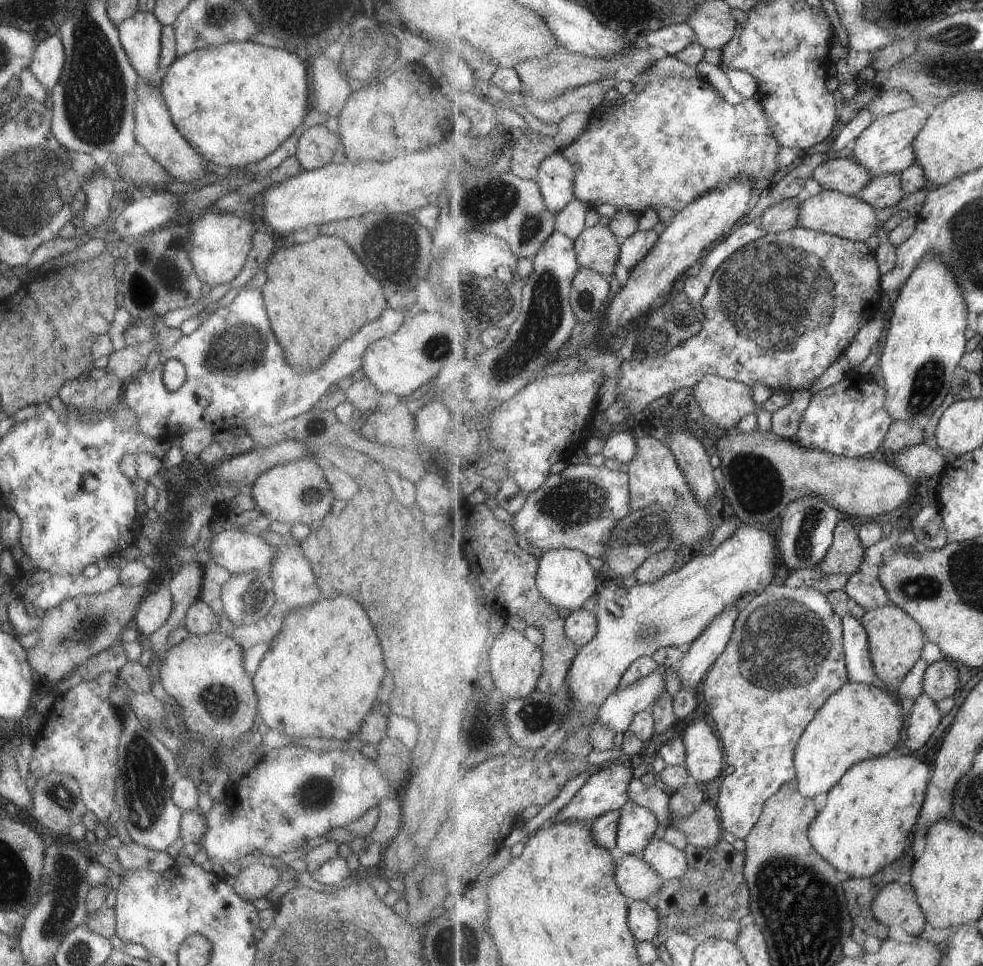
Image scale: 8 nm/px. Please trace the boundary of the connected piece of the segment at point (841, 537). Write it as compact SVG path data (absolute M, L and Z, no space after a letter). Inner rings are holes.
M843 517L836 526L835 540L832 549L825 560L817 569L824 573L846 574L850 577L858 573L865 562L865 545L860 537L860 532Z

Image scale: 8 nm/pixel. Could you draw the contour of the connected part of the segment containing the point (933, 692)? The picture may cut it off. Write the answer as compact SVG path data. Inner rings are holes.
M940 658L930 664L924 678L925 693L930 694L936 701L947 696L955 697L955 692L961 686L959 668L952 660Z

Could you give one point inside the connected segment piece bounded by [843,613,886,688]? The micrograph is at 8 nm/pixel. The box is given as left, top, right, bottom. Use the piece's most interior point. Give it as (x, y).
(856, 638)

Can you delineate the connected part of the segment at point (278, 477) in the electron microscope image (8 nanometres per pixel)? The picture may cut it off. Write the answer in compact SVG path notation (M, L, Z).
M309 457L282 462L268 468L245 492L253 499L260 514L269 521L277 520L291 525L297 523L310 525L313 520L319 520L321 516L327 514L334 500L329 485L325 482L322 469Z

